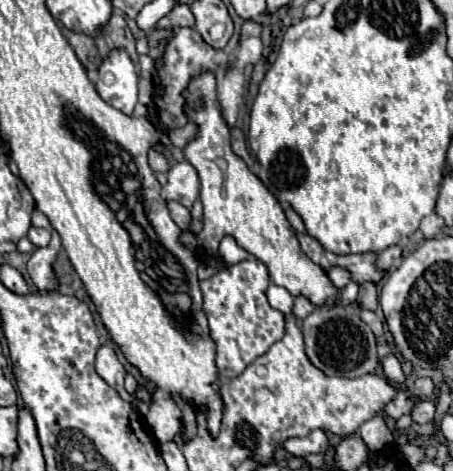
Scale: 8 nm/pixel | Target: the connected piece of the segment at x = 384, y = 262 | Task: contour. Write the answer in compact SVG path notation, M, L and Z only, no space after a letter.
M400 244L382 250L380 256L378 256L378 268L382 268L382 270L392 270L392 268L400 262L402 250L404 250L404 246L400 246Z

